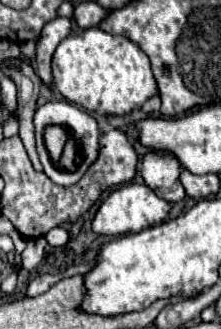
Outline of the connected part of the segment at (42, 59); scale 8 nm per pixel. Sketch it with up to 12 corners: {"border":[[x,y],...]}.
{"border":[[67,17],[43,27],[37,45],[37,73],[51,87],[51,57],[69,35]]}

